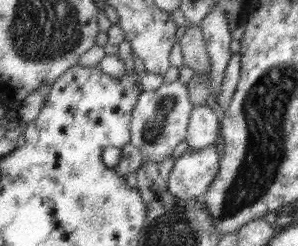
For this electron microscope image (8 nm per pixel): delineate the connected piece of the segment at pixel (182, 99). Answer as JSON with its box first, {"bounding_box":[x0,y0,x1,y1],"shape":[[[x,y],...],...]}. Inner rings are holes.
{"bounding_box":[130,80,194,165],"shape":[[[180,80],[162,83],[158,90],[142,91],[138,104],[132,111],[130,122],[130,144],[142,153],[142,165],[158,163],[172,156],[174,148],[187,136],[189,119],[194,107],[190,103],[188,86]]]}

